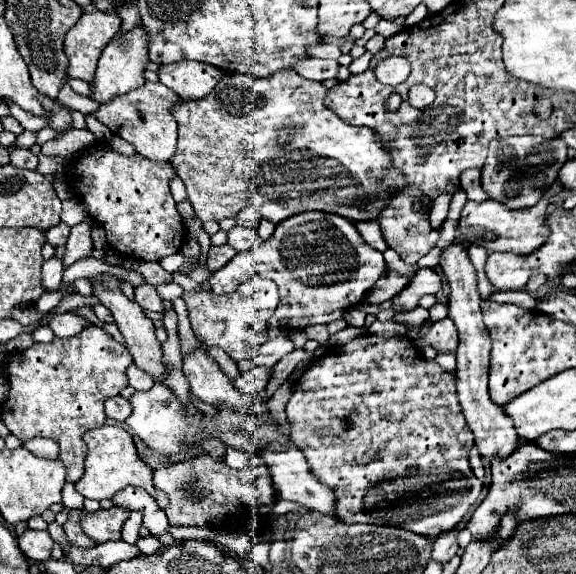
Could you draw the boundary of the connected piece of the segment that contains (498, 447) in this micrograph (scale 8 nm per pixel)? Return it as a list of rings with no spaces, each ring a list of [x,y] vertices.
[[[453,241],[441,255],[441,271],[449,279],[449,319],[455,323],[459,331],[459,349],[457,349],[457,395],[463,407],[463,415],[469,423],[469,429],[475,435],[475,445],[487,463],[495,457],[503,459],[515,451],[517,445],[517,431],[513,427],[513,419],[505,415],[501,407],[497,407],[489,399],[487,389],[487,373],[489,373],[489,351],[491,351],[491,339],[489,331],[483,325],[481,309],[479,309],[479,293],[477,293],[477,277],[475,269],[469,261],[469,255],[465,253],[465,247],[461,247],[459,241]]]

